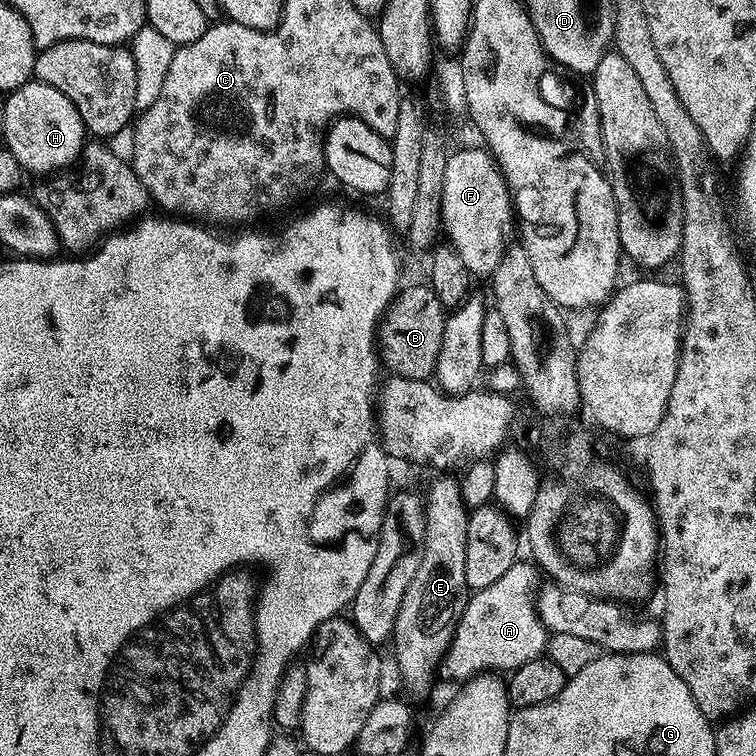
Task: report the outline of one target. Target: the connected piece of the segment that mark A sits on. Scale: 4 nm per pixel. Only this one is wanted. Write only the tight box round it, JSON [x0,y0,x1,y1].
[438,563,550,682]

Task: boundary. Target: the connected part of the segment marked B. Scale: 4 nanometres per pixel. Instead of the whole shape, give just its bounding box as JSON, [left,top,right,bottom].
[378,282,448,380]

